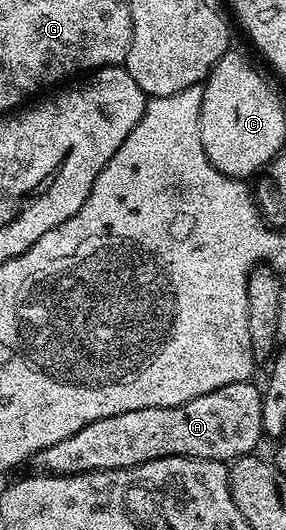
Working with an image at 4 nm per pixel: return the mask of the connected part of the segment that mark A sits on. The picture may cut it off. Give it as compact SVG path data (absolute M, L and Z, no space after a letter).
M240 381L239 383L225 384L221 388L217 388L215 391L209 392L207 395L197 396L193 400L189 400L181 406L171 406L167 408L145 408L129 411L127 413L117 414L111 417L105 417L99 419L89 425L83 427L83 429L77 431L77 433L69 436L67 439L60 440L59 443L53 444L51 447L44 449L41 452L37 452L31 459L32 464L36 464L40 469L40 472L54 475L54 476L69 476L75 473L88 473L95 470L107 470L107 469L126 469L129 466L141 465L144 462L154 461L157 458L165 457L197 457L211 459L212 461L224 461L230 462L238 459L239 457L248 456L252 454L259 441L264 438L262 431L262 397L261 389L258 386L253 385L254 382Z

